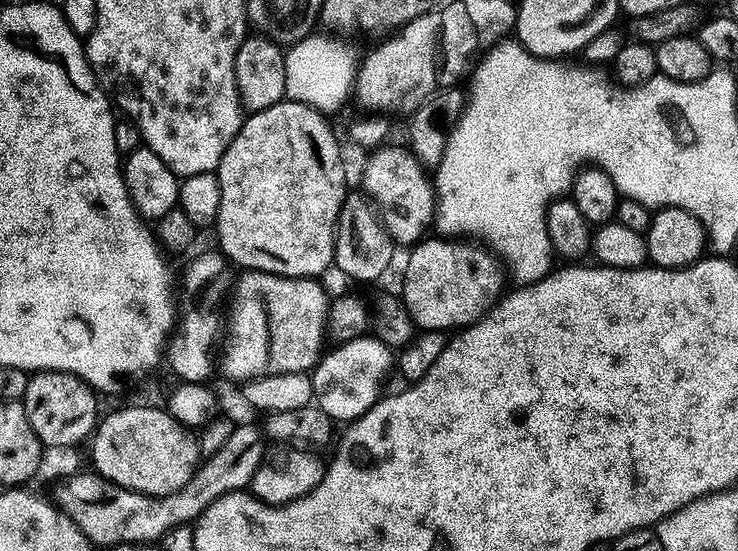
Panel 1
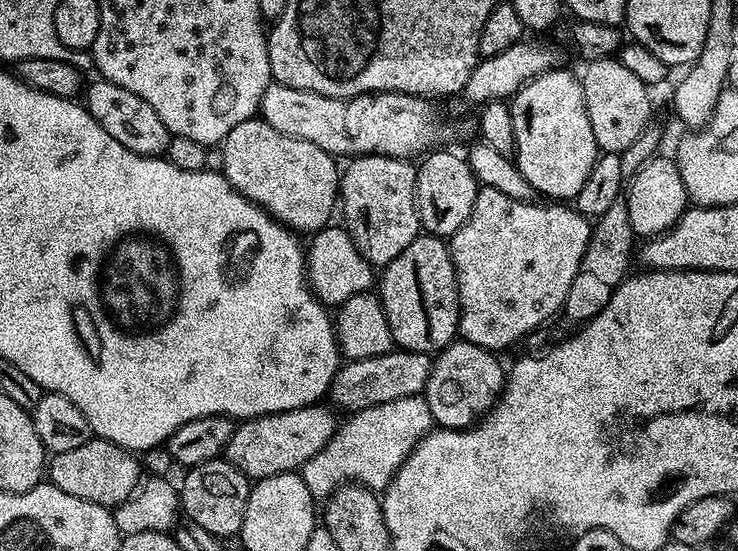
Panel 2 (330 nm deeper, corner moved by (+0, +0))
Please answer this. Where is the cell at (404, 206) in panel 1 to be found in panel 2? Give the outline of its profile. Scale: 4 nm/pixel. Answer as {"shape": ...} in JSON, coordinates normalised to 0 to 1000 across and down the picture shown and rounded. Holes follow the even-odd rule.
{"shape":[[[581,274],[568,292],[564,307],[564,379],[569,390],[570,416],[576,423],[610,432],[622,417],[626,403],[637,396],[642,381],[648,321],[637,309],[633,289],[627,281],[617,283],[612,276],[588,274]]]}

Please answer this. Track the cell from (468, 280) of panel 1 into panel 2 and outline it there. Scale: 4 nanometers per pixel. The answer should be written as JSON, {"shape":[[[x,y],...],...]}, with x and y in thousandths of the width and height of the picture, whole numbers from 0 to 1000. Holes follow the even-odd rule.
{"shape":[[[652,339],[642,359],[642,381],[631,403],[617,425],[610,430],[610,456],[612,459],[612,481],[618,492],[618,517],[621,519],[621,541],[623,543],[623,599],[622,608],[634,617],[642,628],[653,628],[663,635],[679,635],[688,632],[698,617],[709,619],[715,604],[725,603],[748,572],[757,568],[764,555],[764,543],[778,512],[778,505],[786,488],[789,461],[794,461],[794,446],[802,430],[802,407],[798,394],[782,385],[779,376],[764,367],[743,367],[737,370],[720,370],[715,363],[703,363],[699,356],[687,356],[678,341]]]}

